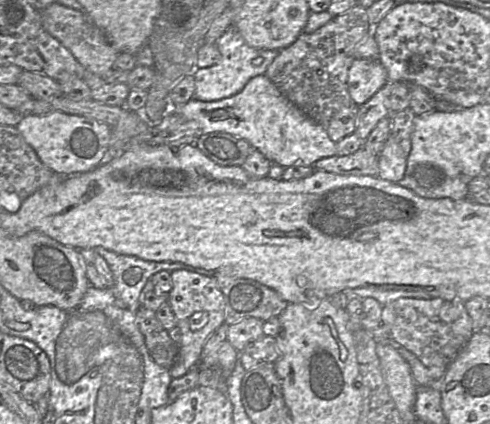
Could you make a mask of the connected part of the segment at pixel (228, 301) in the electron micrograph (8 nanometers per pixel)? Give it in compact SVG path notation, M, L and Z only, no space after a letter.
M221 273L213 276L225 298L225 321L235 324L254 317L267 321L286 309L288 303L273 289L254 280L234 278Z

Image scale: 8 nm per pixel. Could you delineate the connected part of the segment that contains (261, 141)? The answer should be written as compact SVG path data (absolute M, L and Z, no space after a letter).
M265 74L250 79L240 92L231 97L211 102L192 98L178 108L170 110L198 122L202 133L225 132L245 139L272 163L284 168L293 165L313 166L320 159L337 155L337 143L331 140L326 130L295 106Z

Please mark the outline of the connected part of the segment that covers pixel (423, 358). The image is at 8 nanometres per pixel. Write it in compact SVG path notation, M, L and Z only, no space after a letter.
M400 298L383 305L382 316L391 330L391 341L417 356L436 381L442 380L450 363L474 333L464 303L441 298Z

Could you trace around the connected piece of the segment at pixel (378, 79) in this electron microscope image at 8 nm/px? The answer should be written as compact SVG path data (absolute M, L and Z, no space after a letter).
M355 58L348 72L348 92L361 106L377 93L388 80L387 70L380 61Z

